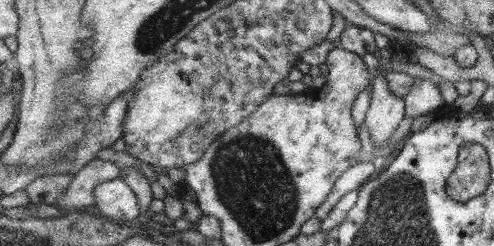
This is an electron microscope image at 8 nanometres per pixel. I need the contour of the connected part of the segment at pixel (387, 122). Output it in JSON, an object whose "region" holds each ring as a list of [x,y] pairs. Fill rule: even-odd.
{"region":[[[383,75],[375,77],[373,87],[373,98],[367,112],[366,123],[375,147],[384,152],[388,146],[388,139],[394,135],[400,121],[405,117],[405,103],[402,96],[395,97],[389,93]]]}

